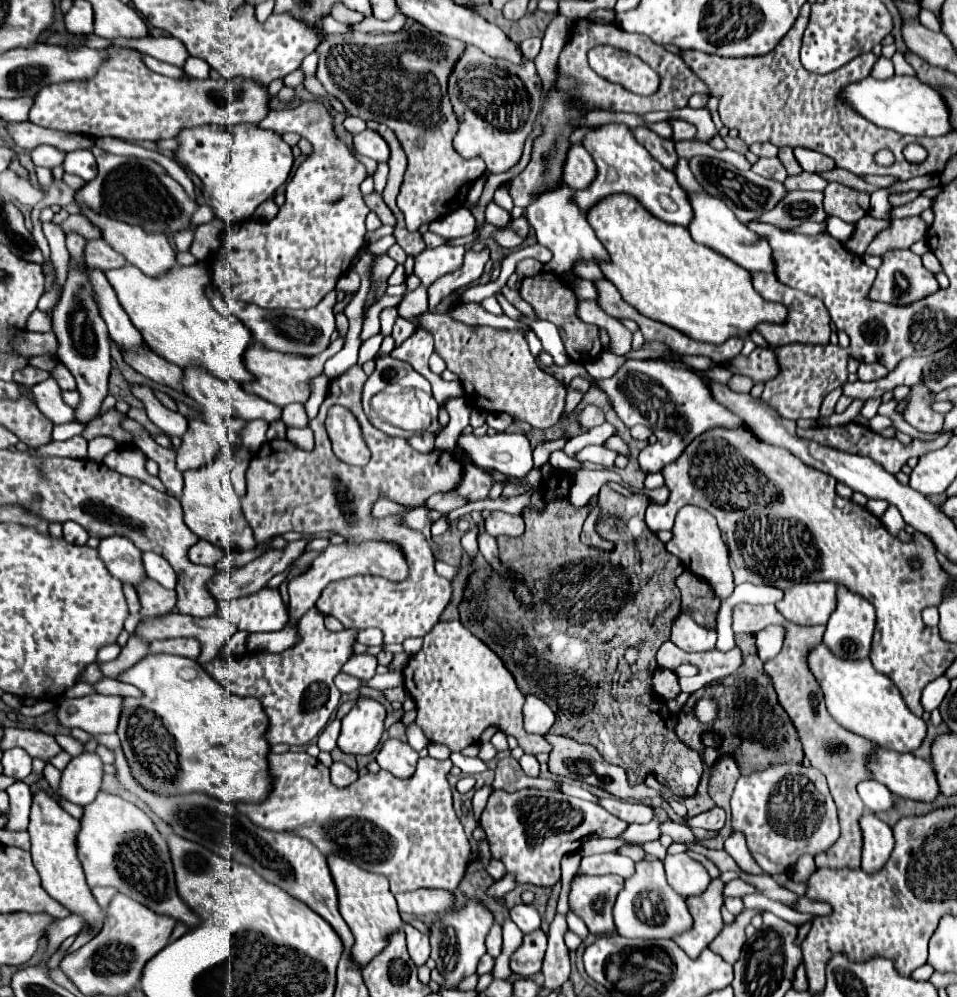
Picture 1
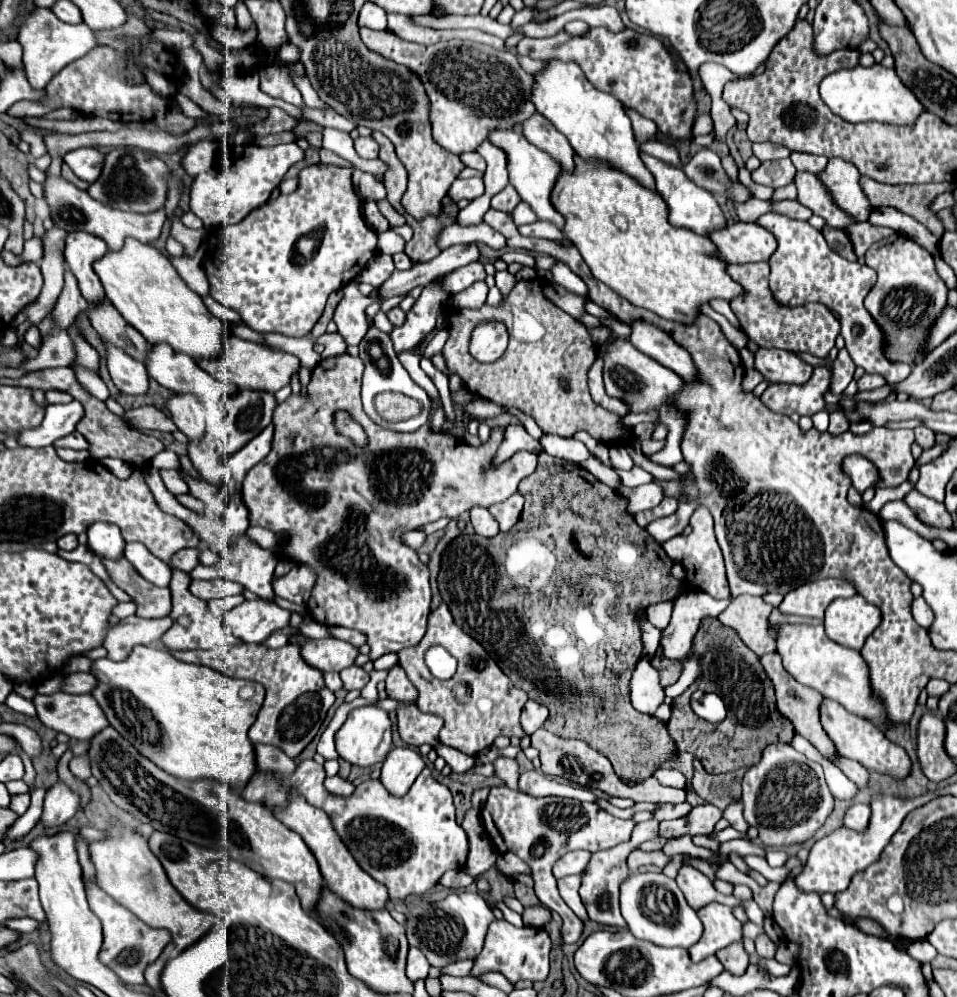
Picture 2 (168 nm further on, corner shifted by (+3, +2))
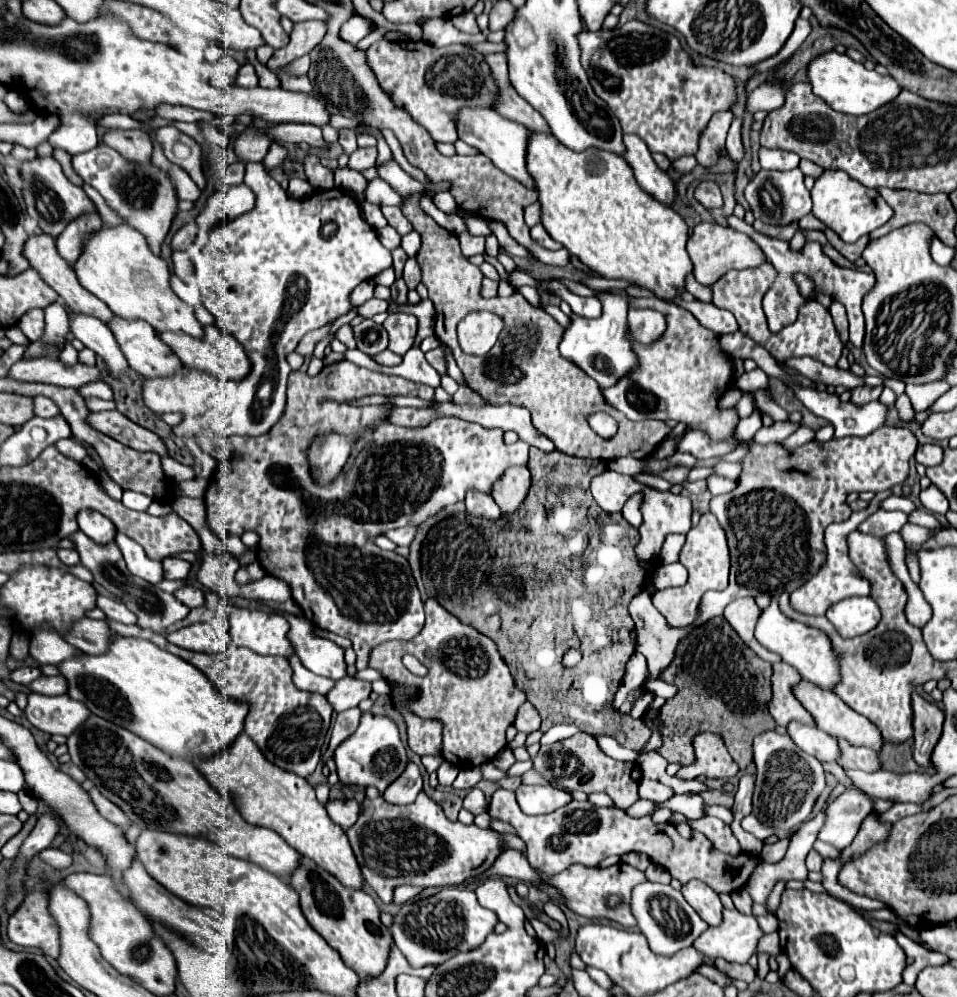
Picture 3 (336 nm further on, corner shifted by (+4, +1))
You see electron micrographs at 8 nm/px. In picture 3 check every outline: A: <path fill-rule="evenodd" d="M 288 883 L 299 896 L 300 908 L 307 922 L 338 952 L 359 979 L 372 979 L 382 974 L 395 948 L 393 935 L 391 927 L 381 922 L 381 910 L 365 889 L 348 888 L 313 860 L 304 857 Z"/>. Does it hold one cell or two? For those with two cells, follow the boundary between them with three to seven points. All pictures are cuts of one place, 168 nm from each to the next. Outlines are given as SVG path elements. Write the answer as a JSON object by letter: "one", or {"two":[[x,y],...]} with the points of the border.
{"A":"one"}

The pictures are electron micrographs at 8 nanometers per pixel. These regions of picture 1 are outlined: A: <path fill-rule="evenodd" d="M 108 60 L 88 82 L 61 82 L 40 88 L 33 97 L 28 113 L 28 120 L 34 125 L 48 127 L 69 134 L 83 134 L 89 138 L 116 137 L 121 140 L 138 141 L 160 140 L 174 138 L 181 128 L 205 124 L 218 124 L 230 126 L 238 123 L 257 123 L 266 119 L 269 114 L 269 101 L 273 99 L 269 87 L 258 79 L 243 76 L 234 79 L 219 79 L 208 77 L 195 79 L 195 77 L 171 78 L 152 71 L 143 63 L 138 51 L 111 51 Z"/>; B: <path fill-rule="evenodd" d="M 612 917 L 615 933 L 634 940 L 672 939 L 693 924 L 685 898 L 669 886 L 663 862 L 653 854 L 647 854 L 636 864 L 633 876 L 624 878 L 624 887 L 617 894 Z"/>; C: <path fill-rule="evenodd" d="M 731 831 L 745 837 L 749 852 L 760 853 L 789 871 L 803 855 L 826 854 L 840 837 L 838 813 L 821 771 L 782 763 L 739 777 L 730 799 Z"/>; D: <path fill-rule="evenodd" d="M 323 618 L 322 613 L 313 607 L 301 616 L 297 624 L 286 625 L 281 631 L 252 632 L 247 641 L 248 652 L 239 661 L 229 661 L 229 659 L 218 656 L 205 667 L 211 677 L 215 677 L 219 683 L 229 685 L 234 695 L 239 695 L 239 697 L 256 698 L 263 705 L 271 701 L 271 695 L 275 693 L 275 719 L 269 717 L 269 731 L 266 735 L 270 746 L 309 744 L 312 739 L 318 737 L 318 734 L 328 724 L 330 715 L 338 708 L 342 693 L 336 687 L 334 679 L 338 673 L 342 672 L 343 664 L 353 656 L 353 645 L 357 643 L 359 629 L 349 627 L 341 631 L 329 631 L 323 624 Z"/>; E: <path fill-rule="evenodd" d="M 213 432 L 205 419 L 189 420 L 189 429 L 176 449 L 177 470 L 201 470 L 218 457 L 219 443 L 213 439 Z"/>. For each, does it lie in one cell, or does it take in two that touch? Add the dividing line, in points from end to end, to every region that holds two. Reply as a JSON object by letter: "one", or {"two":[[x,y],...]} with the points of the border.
{"A":"one","B":"one","C":"one","D":{"two":[[296,624],[297,639],[291,646],[279,652],[266,652],[263,650],[248,652]]},"E":"one"}

